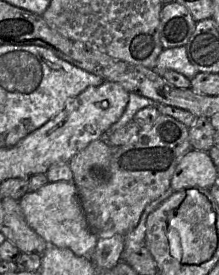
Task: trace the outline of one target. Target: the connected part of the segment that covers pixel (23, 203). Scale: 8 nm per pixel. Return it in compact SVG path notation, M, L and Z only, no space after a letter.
M48 182L38 190L24 194L19 204L28 225L49 246L70 249L79 257L89 257L94 251L98 236L87 223L73 182Z

